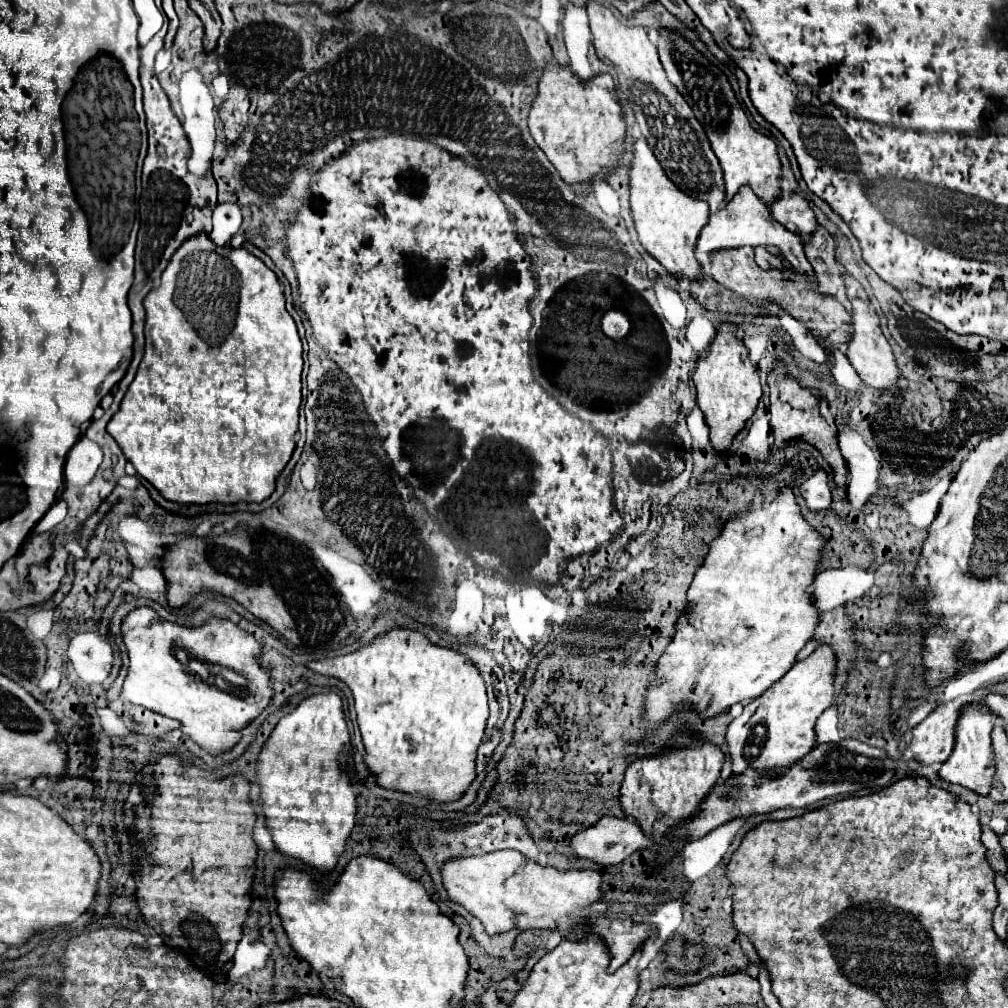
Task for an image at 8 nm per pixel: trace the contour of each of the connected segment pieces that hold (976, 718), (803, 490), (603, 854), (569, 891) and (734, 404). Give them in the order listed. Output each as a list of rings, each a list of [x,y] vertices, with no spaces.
[[[976,705],[964,707],[960,721],[956,726],[956,747],[938,771],[940,779],[968,787],[970,791],[974,791],[978,795],[990,793],[992,777],[996,775],[996,771],[994,771],[996,763],[994,763],[994,753],[992,753],[992,737],[990,737],[992,729],[994,729],[994,721],[996,721],[994,713],[988,713]]]
[[[818,469],[812,477],[808,477],[802,485],[800,485],[800,495],[806,501],[806,507],[810,511],[824,511],[830,507],[832,497],[830,497],[830,489],[828,489],[828,475]]]
[[[602,817],[594,827],[584,829],[570,841],[570,847],[576,855],[596,861],[604,867],[622,863],[634,851],[650,845],[652,841],[646,839],[632,817]]]
[[[506,849],[506,851],[494,851],[478,857],[464,857],[464,859],[452,859],[444,865],[442,871],[444,877],[444,887],[448,891],[448,897],[468,909],[472,915],[476,915],[486,931],[490,935],[500,935],[510,929],[558,929],[562,931],[564,939],[582,939],[586,937],[588,931],[594,931],[600,935],[600,939],[606,943],[610,951],[610,965],[608,971],[612,973],[620,965],[624,965],[634,951],[638,951],[648,939],[656,941],[658,939],[658,929],[652,923],[640,923],[630,917],[618,917],[618,915],[606,915],[606,913],[596,913],[590,911],[590,907],[598,901],[602,901],[602,879],[598,871],[558,871],[554,867],[542,867],[536,861],[530,861],[516,849]]]
[[[724,323],[714,339],[714,343],[708,349],[708,357],[698,361],[698,369],[694,373],[694,385],[696,385],[696,401],[704,415],[706,425],[710,427],[710,441],[716,453],[726,455],[730,451],[732,439],[738,431],[744,429],[746,421],[754,415],[758,401],[762,397],[762,387],[758,379],[758,369],[750,363],[748,351],[744,343],[736,337],[738,327]]]

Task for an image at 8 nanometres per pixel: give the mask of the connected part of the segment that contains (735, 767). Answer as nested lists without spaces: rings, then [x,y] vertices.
[[[820,645],[804,661],[796,663],[776,685],[748,703],[740,717],[732,719],[726,733],[728,753],[732,757],[732,775],[754,767],[758,773],[780,773],[810,753],[816,743],[814,723],[832,705],[834,699],[834,651]]]

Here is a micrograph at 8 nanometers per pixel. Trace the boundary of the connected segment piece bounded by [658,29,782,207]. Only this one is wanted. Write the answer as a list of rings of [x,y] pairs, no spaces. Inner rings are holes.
[[[660,31],[658,55],[670,83],[686,97],[686,103],[694,109],[696,119],[708,135],[710,147],[724,171],[726,201],[732,199],[744,185],[748,185],[760,197],[760,201],[764,201],[764,205],[770,207],[782,191],[776,143],[750,127],[750,121],[742,111],[726,75],[720,69],[716,69],[710,61],[706,61],[704,55],[700,55],[686,39],[682,39],[674,31]]]

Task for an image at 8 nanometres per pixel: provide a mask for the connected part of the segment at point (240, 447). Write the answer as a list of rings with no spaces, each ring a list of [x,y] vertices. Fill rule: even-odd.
[[[206,233],[190,237],[184,245],[174,253],[166,271],[162,273],[160,285],[154,287],[146,299],[146,353],[138,367],[138,373],[124,395],[118,413],[108,423],[108,433],[124,451],[126,459],[134,465],[138,475],[150,481],[164,499],[174,501],[178,505],[236,505],[240,501],[246,503],[262,503],[268,499],[276,487],[276,477],[282,473],[286,463],[294,451],[294,435],[298,431],[298,409],[302,403],[302,341],[296,329],[292,315],[284,307],[284,293],[274,275],[258,257],[248,253],[244,247],[216,247]]]

